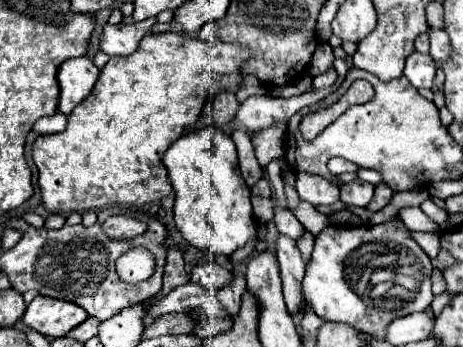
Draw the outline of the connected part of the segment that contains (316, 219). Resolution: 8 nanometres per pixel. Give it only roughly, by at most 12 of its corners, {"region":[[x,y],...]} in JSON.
{"region":[[300,200],[292,214],[316,238],[328,224],[312,204]]}

